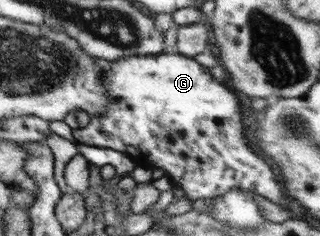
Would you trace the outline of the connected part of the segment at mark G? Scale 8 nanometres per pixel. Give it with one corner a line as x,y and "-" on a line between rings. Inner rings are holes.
178,53
122,57
111,63
104,75
104,84
110,93
108,112
93,117
84,128
73,129
76,143
122,151
139,166
163,169
173,186
183,190
193,202
198,199
213,200
229,191
241,189
263,196
277,206
289,203
289,195
277,179
275,169
265,161
265,157
257,155
255,147
247,139
239,97
231,87
217,81
208,67

